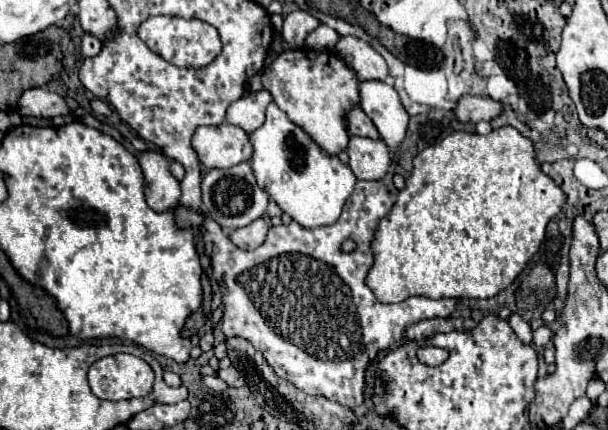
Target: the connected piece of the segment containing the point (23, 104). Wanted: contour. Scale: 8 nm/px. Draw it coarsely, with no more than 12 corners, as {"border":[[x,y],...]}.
{"border":[[45,88],[25,90],[19,114],[55,118],[69,114],[65,100]]}

